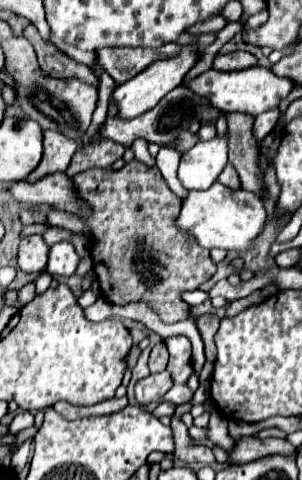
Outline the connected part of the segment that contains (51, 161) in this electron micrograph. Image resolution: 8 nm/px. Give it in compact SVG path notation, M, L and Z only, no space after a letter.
M45 130L43 134L45 134L43 158L41 158L37 170L33 170L33 174L29 174L29 182L35 182L51 172L65 172L71 162L71 156L77 150L75 140L65 138L65 134L57 134L53 130Z

